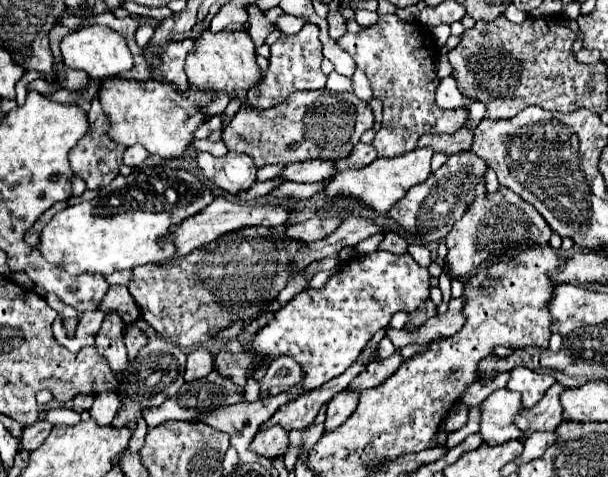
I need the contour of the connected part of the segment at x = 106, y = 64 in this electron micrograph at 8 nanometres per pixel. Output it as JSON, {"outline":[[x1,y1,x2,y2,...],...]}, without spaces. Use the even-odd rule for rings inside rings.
{"outline":[[90,25,66,35,60,43,60,51,64,57,64,65,68,65,70,69,84,69,90,75,90,79,116,77,122,71,130,71,134,67,134,59,126,45,126,39,118,31,102,25]]}

